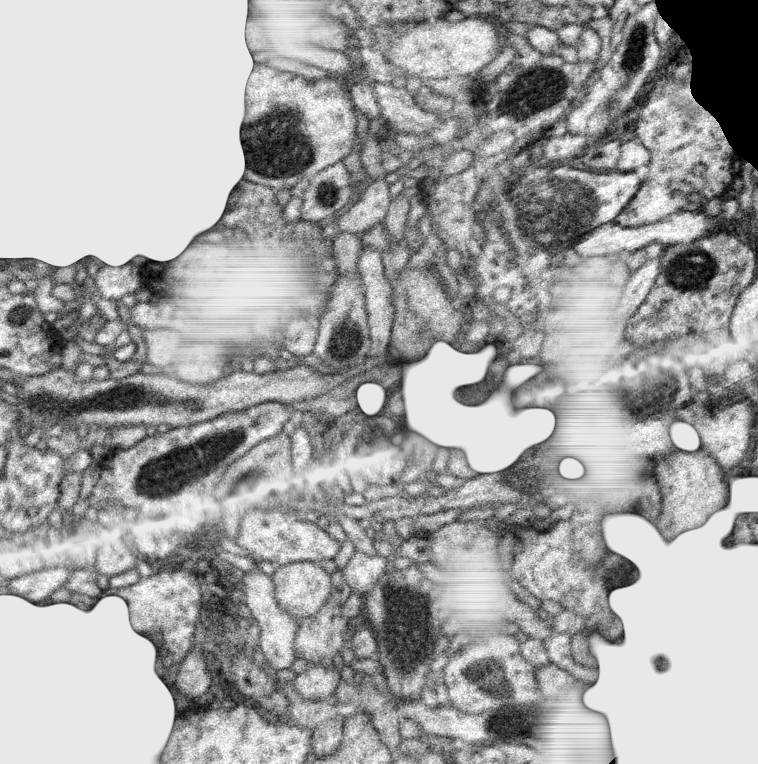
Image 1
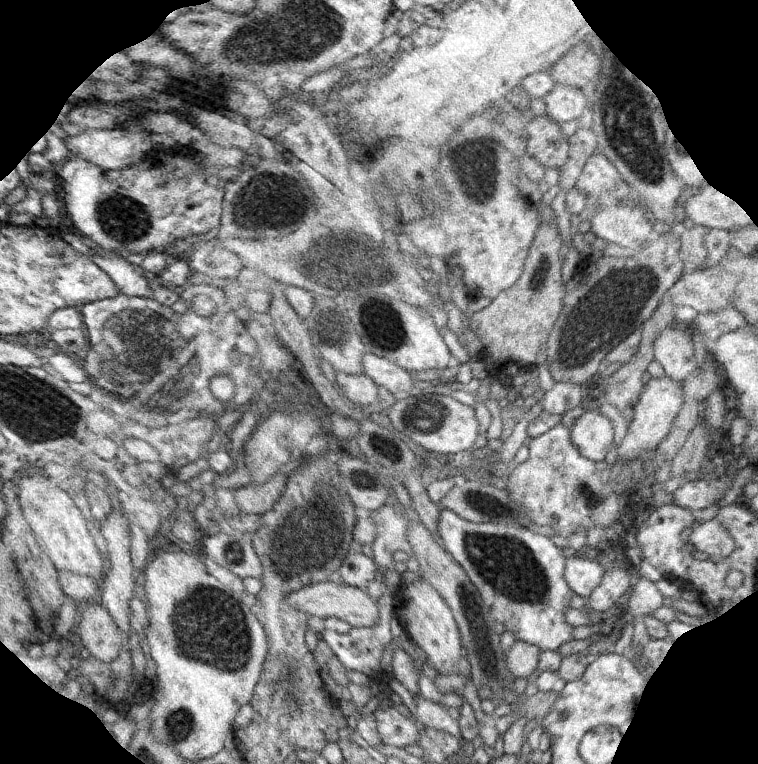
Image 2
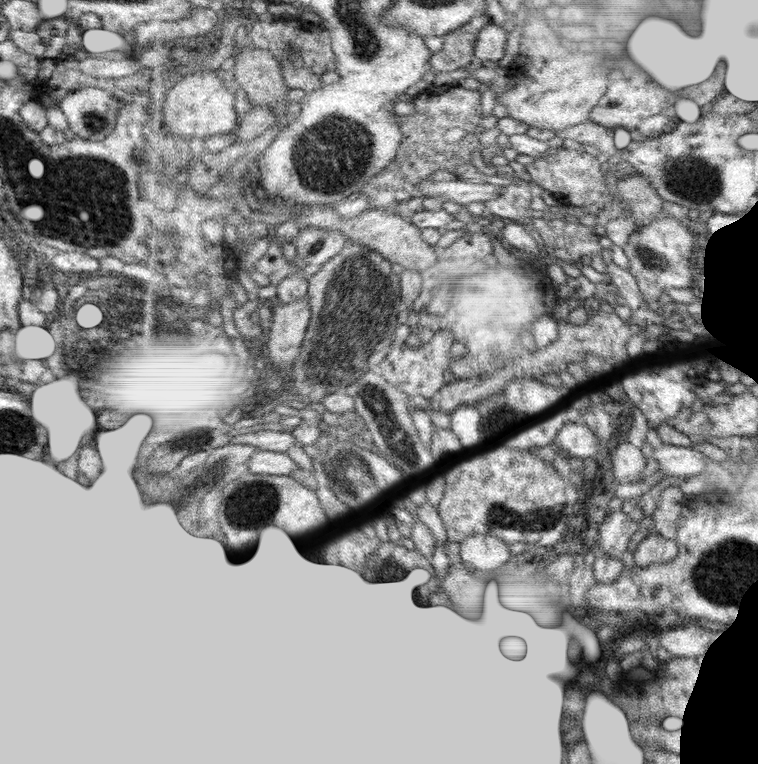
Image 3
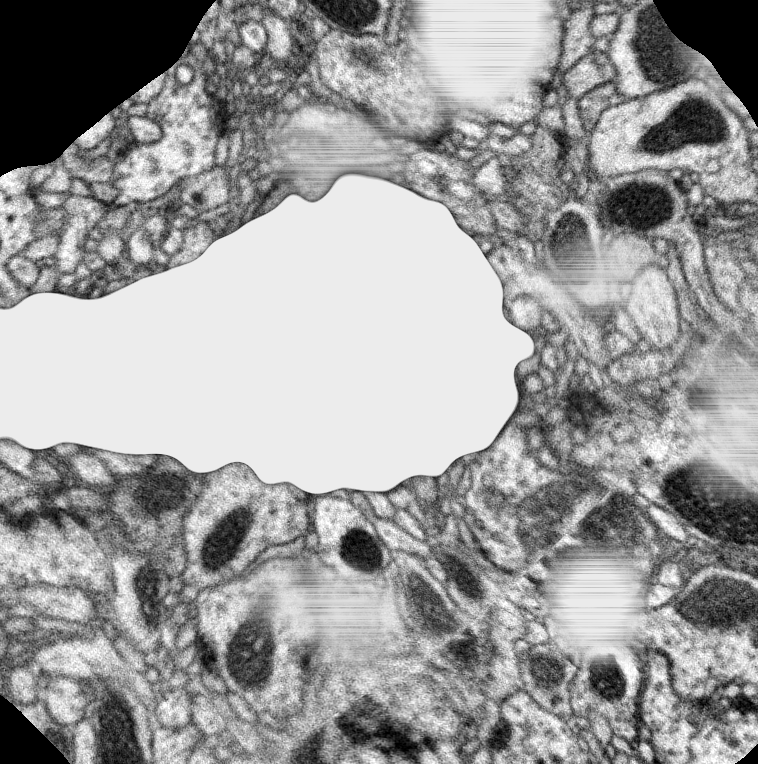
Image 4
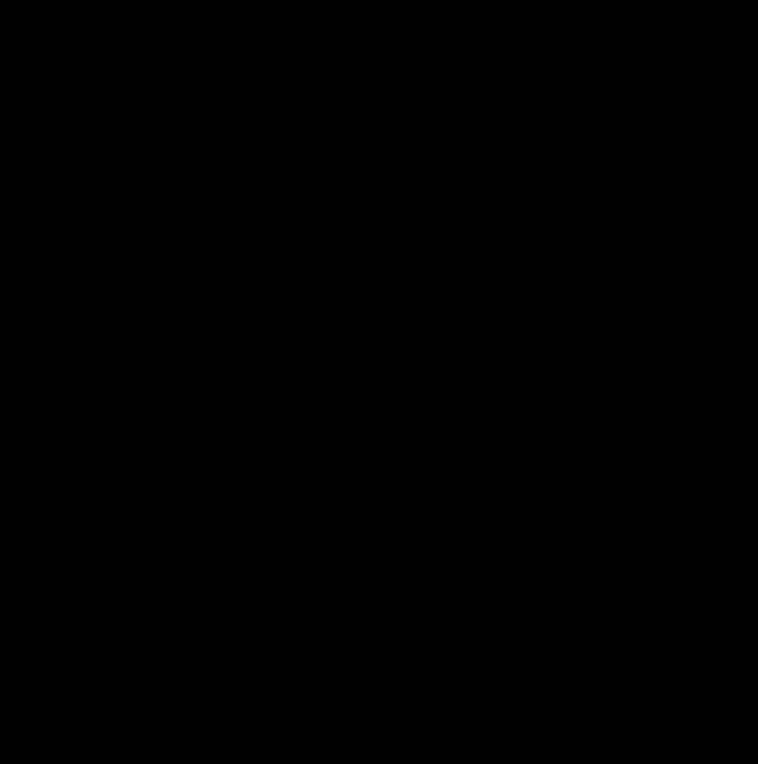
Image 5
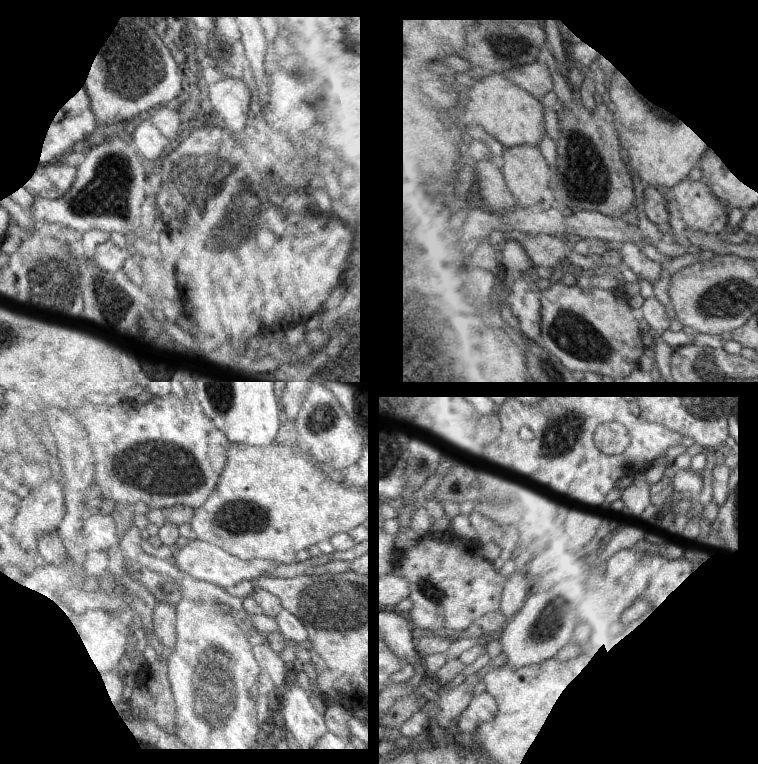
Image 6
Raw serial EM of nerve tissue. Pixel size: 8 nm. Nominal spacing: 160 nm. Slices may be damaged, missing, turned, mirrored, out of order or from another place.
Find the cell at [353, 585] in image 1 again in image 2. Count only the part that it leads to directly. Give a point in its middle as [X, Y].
[562, 397]

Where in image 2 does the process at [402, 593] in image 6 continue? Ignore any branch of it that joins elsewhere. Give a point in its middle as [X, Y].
[594, 434]

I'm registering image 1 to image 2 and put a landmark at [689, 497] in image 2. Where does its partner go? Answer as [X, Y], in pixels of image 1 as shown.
[194, 646]

